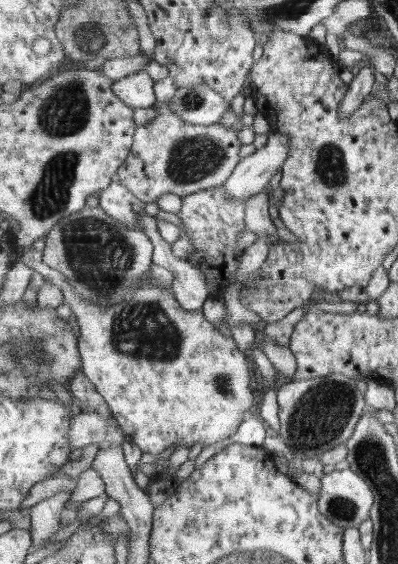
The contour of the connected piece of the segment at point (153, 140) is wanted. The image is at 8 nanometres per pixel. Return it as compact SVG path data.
M170 101L156 102L153 108L157 111L156 117L135 131L135 143L126 162L119 168L117 180L146 204L156 203L159 197L167 193L175 193L185 198L196 192L224 186L242 161L242 141L238 137L241 126L229 128L220 122L209 126L187 122L172 109Z

